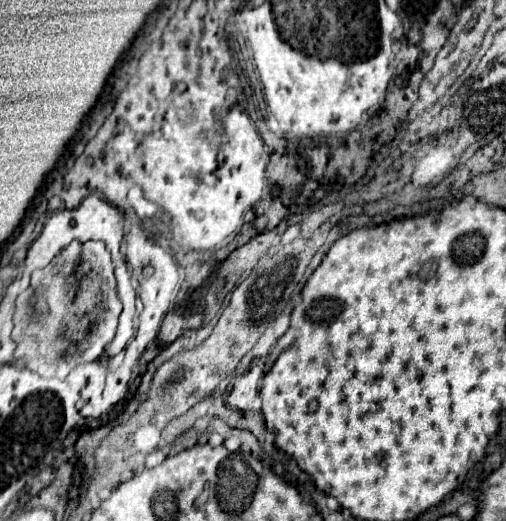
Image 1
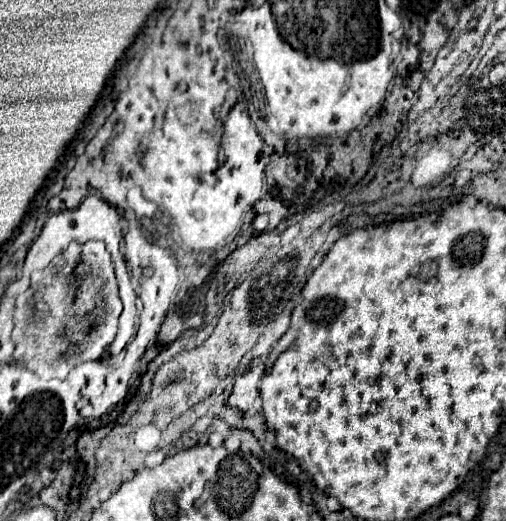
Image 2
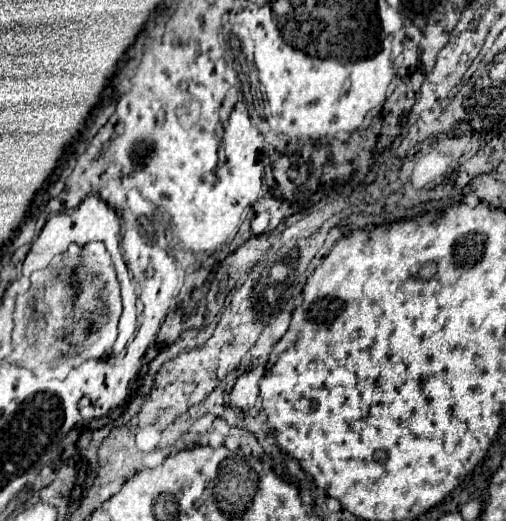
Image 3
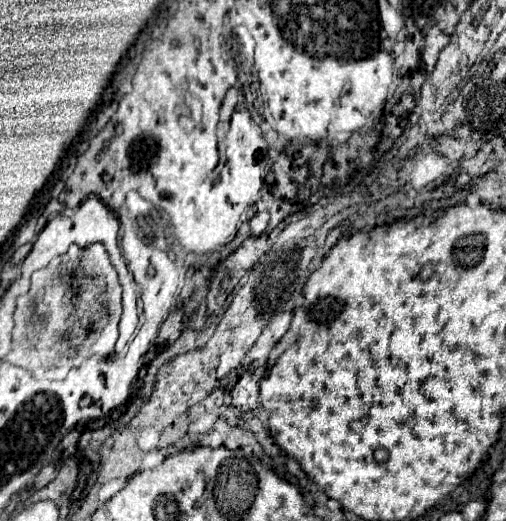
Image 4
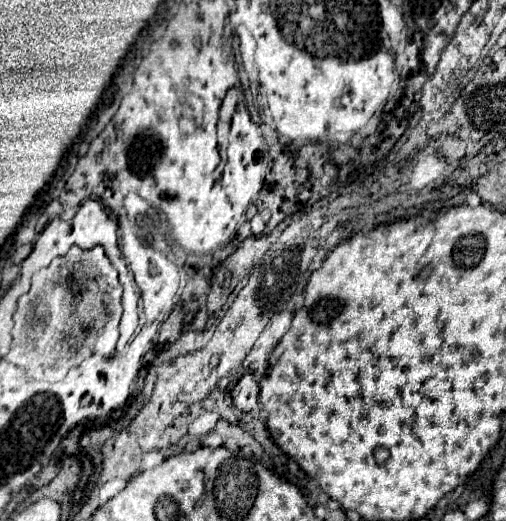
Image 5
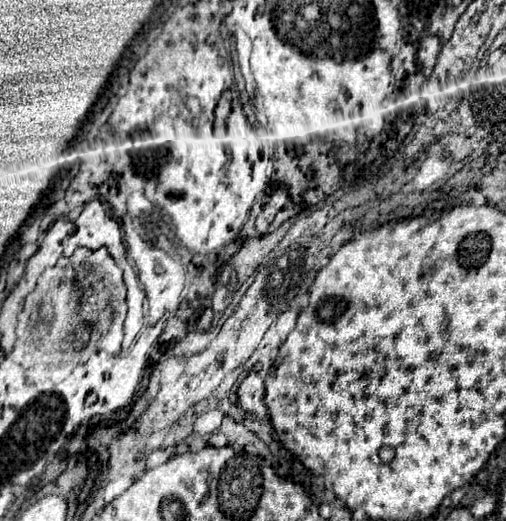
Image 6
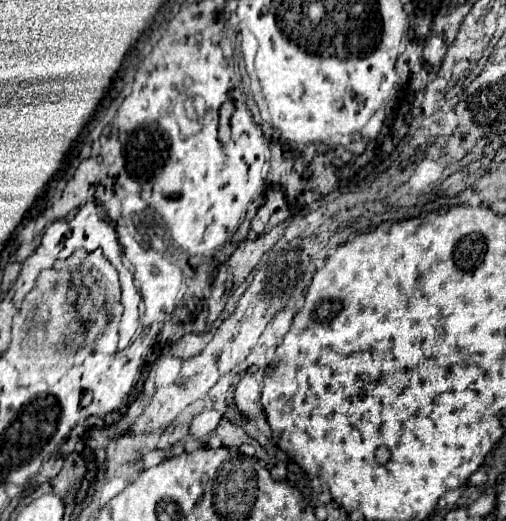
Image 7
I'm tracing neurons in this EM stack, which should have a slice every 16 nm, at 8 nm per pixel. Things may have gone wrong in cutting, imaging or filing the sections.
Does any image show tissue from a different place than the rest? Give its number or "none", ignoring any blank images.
none

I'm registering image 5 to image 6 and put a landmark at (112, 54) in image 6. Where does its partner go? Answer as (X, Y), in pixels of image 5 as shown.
(117, 53)

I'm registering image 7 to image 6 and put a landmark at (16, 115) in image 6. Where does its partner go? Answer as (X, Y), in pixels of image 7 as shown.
(21, 114)

